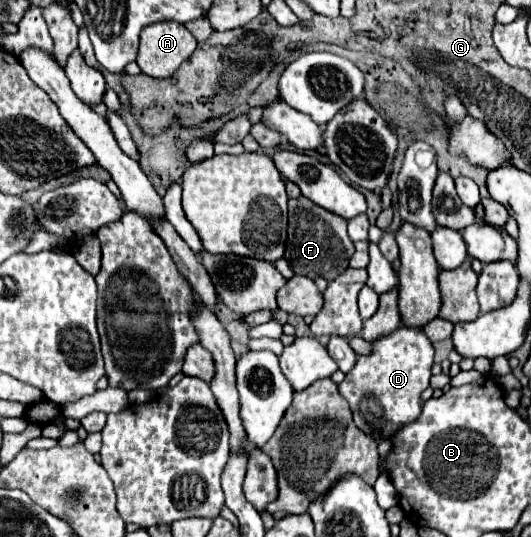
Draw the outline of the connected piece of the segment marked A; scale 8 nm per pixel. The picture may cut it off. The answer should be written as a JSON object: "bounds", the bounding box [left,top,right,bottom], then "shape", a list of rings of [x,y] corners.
{"bounds":[138,20,196,78],"shape":[[[166,20],[146,26],[140,32],[138,66],[152,78],[168,78],[178,66],[190,58],[196,48],[196,38],[184,28],[184,24]]]}

